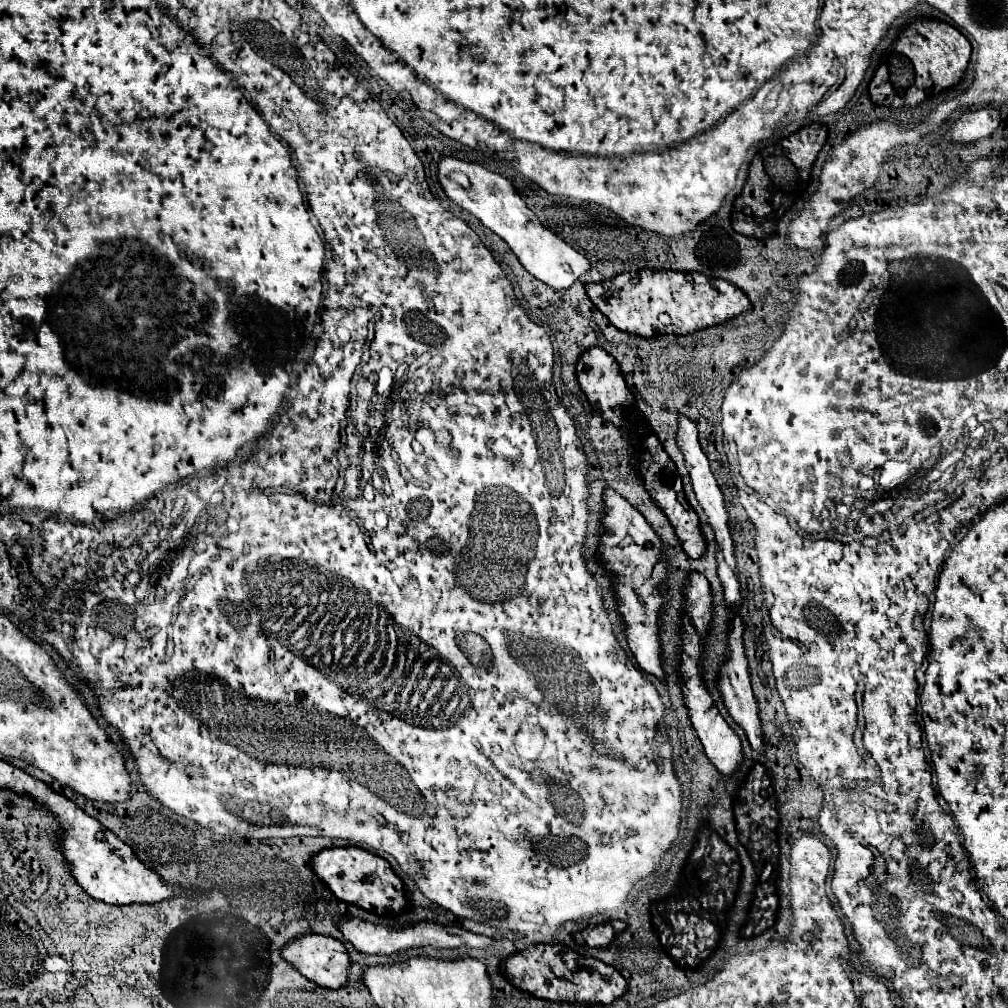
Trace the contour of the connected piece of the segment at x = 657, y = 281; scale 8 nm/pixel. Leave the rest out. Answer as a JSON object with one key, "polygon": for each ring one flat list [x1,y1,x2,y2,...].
{"polygon":[[626,272,606,284,588,284,586,292,618,330,642,336,646,340,656,336,694,334,752,310,748,296,738,286,698,272]]}

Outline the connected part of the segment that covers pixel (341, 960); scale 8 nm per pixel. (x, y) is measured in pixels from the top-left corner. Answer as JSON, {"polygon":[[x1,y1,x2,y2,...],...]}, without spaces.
{"polygon":[[310,934,310,936,302,936,294,942,290,942,284,950,282,956,300,972,304,974,308,980,312,980,314,984,322,986,322,988,330,988,330,990,338,990,342,988,342,984,346,984,346,976,350,970,350,956,346,946,330,936,322,936,322,934]]}

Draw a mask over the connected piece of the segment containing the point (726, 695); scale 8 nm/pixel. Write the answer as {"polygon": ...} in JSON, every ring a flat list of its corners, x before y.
{"polygon":[[732,634,732,640,730,640,730,660,722,666,718,688,722,692,722,698,724,698,724,704,726,704,728,712,730,712,730,716,744,728,750,746,756,752,764,752,766,750,766,738,764,738,764,732,762,732,762,720,758,716,758,700,756,700,756,696,752,692,752,684,750,684,748,658,746,658,746,652,744,652,742,634]]}

